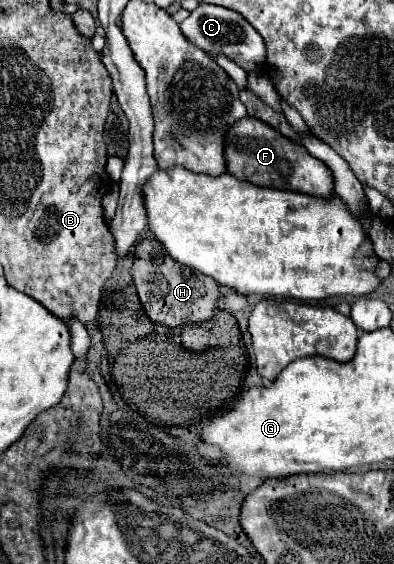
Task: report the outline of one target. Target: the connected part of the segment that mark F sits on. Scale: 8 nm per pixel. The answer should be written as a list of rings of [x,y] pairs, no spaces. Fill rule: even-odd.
[[[247,116],[229,130],[225,138],[225,158],[229,174],[239,180],[247,180],[257,186],[293,190],[307,196],[335,196],[335,180],[329,166],[313,158],[301,144],[277,134],[277,130],[271,130],[271,126],[265,126],[265,122],[259,122],[257,118]]]

